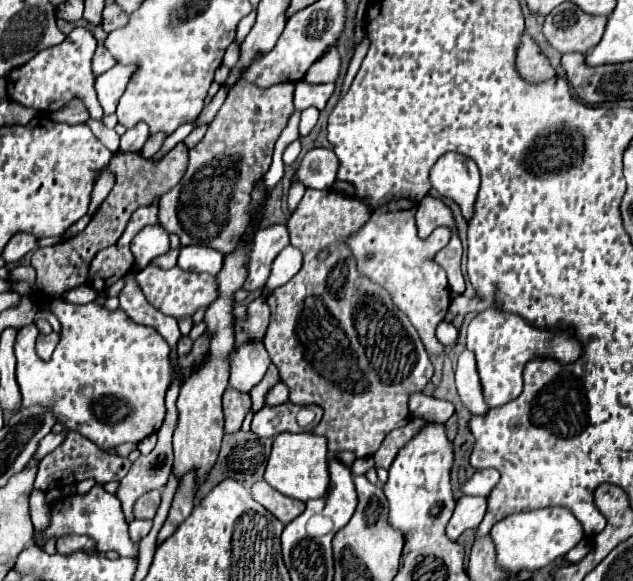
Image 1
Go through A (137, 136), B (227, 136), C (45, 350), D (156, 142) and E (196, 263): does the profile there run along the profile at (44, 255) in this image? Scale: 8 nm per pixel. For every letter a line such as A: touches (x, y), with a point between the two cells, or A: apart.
A: touches (128, 152)
B: touches (180, 178)
C: apart
D: touches (142, 156)
E: apart

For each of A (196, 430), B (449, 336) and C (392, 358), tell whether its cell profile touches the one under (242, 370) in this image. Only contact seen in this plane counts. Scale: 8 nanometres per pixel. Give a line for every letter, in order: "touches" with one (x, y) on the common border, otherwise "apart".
A: touches (229, 368)
B: apart
C: touches (266, 351)

